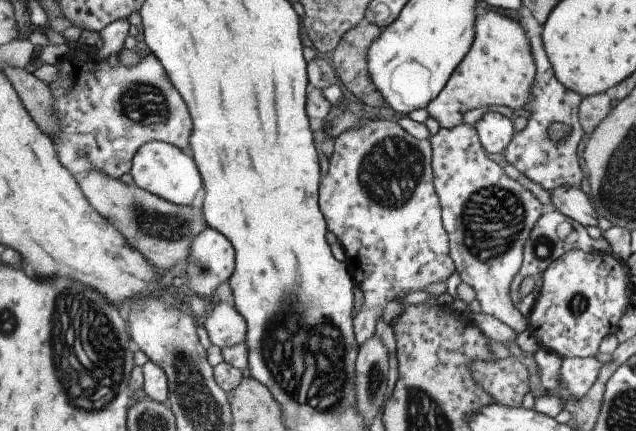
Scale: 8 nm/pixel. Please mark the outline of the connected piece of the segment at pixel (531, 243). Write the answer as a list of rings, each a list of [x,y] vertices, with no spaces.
[[[545,209],[529,231],[528,237],[522,246],[521,264],[516,272],[516,276],[513,276],[513,280],[509,284],[509,299],[511,303],[517,305],[519,302],[517,290],[523,278],[527,278],[527,276],[536,278],[547,268],[548,264],[551,264],[552,260],[559,258],[564,252],[575,249],[582,250],[584,253],[609,251],[609,247],[603,239],[591,239],[585,233],[585,227],[578,222],[572,221],[568,216],[561,214],[557,210]]]

